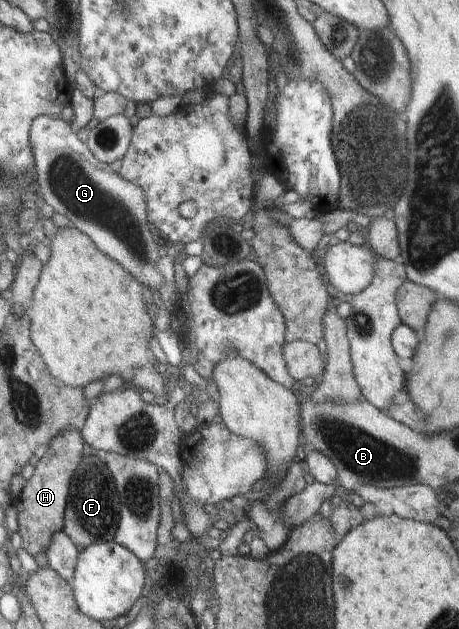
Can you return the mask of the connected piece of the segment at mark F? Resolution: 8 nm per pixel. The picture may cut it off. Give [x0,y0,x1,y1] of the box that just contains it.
[63,455,120,551]

